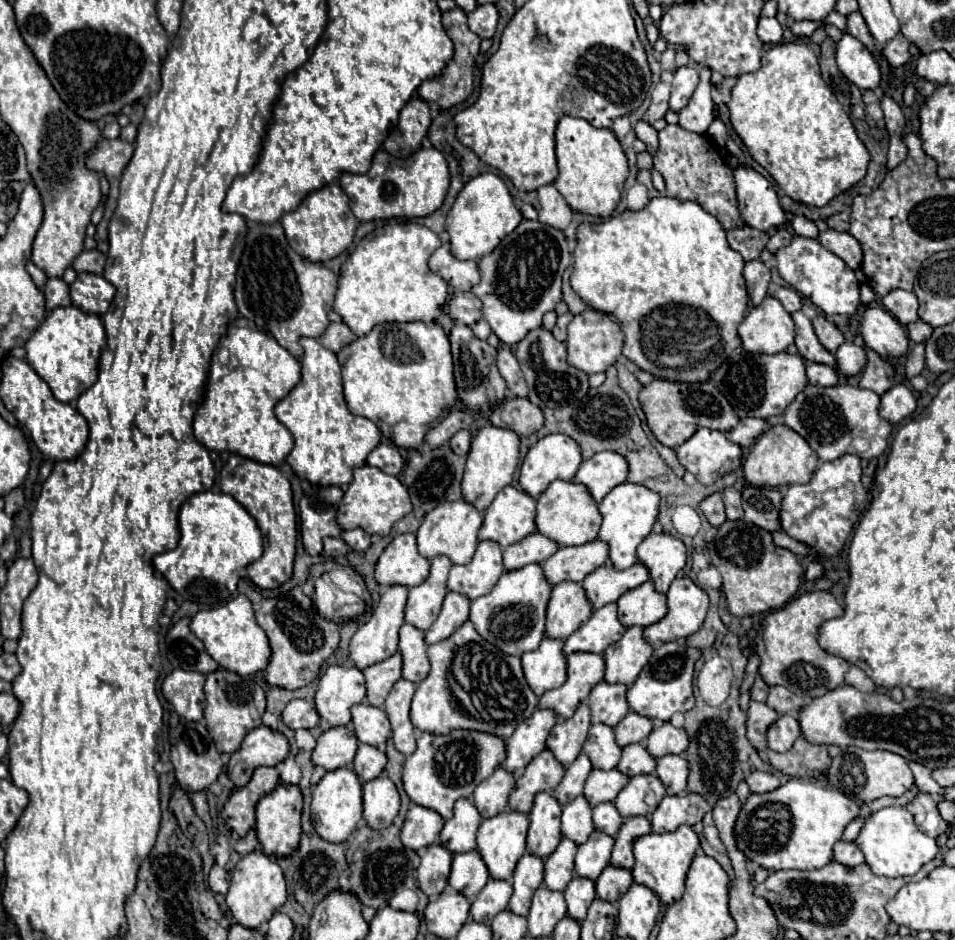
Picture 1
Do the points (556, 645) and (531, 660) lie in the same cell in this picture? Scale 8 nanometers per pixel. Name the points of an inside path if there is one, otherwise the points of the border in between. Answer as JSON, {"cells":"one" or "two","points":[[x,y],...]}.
{"cells":"one","points":[[555,646]]}

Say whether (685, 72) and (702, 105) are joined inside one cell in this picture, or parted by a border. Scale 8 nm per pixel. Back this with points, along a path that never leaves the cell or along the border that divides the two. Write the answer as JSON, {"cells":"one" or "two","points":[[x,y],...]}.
{"cells":"two","points":[[678,113],[688,105],[692,94],[694,94],[698,87],[699,76],[697,66]]}

